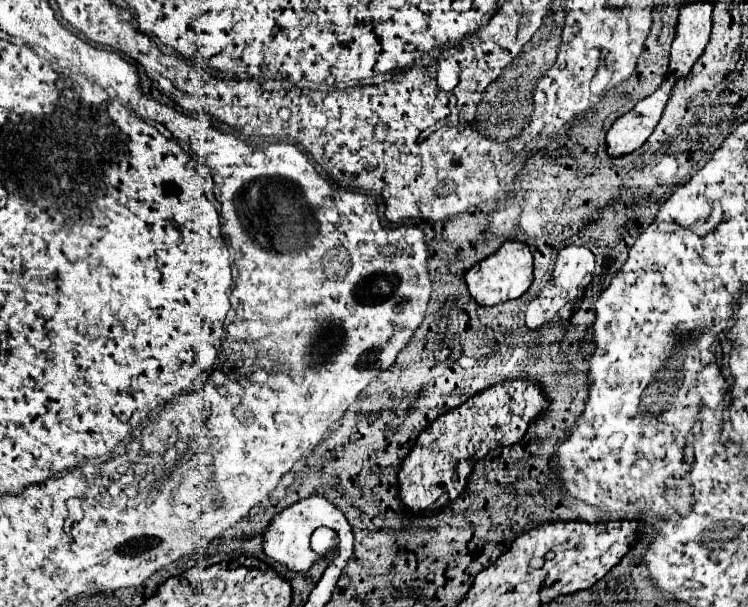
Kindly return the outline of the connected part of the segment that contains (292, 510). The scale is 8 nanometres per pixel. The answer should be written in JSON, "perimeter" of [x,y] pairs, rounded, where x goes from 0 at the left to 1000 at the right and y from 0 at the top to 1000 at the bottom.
{"perimeter":[[[416,815],[410,822],[402,822],[402,825],[392,829],[389,835],[378,839],[373,848],[368,848],[352,875],[352,908],[360,921],[365,921],[368,928],[376,928],[386,941],[410,944],[418,934],[418,928],[424,928],[429,921],[426,914],[421,914],[413,904],[413,885],[424,868],[443,868],[451,878],[451,908],[464,918],[469,914],[469,904],[472,904],[469,865],[464,862],[464,855],[459,855],[459,845],[429,815]]]}

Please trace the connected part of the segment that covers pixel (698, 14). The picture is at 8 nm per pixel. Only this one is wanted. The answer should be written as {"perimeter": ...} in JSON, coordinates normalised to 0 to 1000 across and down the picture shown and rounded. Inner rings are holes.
{"perimeter":[[[926,2],[910,15],[894,107],[894,124],[902,133],[913,130],[940,91],[951,58],[951,15],[953,8],[943,2]]]}

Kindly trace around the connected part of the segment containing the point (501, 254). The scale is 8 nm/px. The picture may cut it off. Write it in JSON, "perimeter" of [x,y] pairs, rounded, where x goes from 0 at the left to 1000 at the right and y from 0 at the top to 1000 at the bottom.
{"perimeter":[[[675,397],[664,417],[640,430],[638,437],[632,437],[624,446],[622,463],[624,463],[630,489],[640,502],[659,506],[659,502],[680,496],[680,493],[691,493],[707,476],[707,470],[713,463],[713,420],[710,420],[707,407],[697,397]]]}

